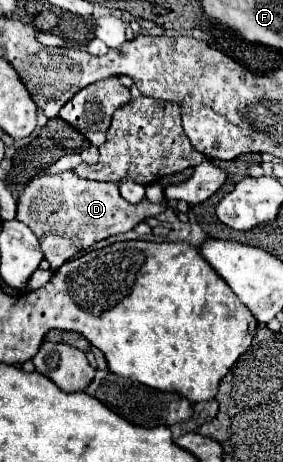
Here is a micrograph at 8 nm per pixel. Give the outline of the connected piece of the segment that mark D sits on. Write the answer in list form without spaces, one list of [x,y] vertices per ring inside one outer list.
[[[63,171],[57,175],[43,175],[29,181],[17,199],[17,221],[31,227],[39,237],[45,259],[51,263],[51,269],[59,269],[73,255],[89,249],[93,243],[107,239],[109,235],[131,231],[135,225],[147,217],[155,217],[167,209],[167,203],[151,203],[149,199],[139,201],[139,205],[127,203],[115,183],[89,181],[73,171]]]

